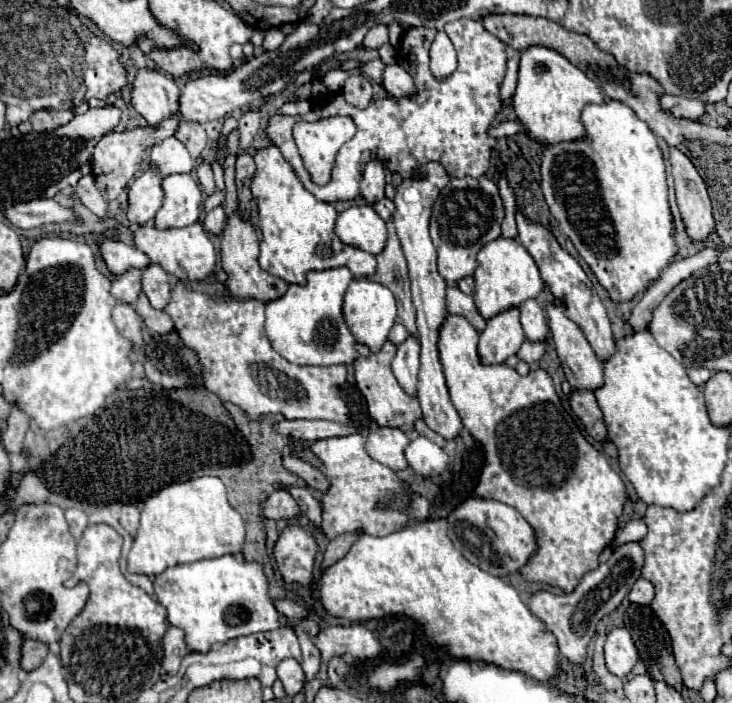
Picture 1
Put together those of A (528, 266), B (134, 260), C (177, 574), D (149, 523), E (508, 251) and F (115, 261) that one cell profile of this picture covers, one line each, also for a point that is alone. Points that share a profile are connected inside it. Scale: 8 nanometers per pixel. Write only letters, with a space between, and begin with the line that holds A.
A E
B F
C
D

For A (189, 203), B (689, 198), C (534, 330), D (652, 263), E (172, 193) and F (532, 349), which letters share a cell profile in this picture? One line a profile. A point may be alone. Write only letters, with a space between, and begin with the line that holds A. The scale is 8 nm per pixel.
A E
B
C
D
F

